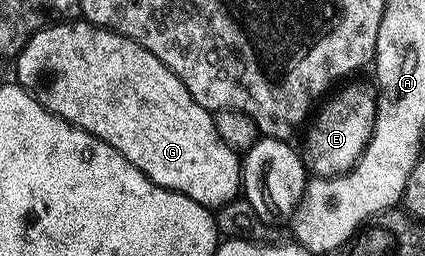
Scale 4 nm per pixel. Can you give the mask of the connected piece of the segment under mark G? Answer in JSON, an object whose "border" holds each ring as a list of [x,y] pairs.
{"border":[[[79,18],[69,22],[51,22],[47,24],[45,28],[38,31],[27,42],[24,50],[18,53],[16,63],[18,63],[17,83],[25,91],[36,97],[40,102],[40,106],[44,106],[52,114],[62,116],[67,122],[75,124],[77,128],[84,129],[88,134],[108,142],[108,146],[112,146],[112,150],[116,150],[124,158],[128,158],[128,162],[132,162],[132,166],[139,168],[153,184],[184,194],[211,210],[221,208],[222,205],[239,195],[242,186],[242,162],[239,153],[235,149],[227,147],[219,138],[210,109],[197,104],[192,96],[188,94],[184,82],[180,82],[180,78],[176,78],[176,74],[172,74],[172,70],[168,70],[168,66],[164,66],[164,62],[160,62],[160,58],[156,58],[156,54],[144,50],[144,46],[132,42],[127,36],[122,36],[118,32],[110,32],[106,28],[100,28],[97,24],[90,23],[85,18]]]}

